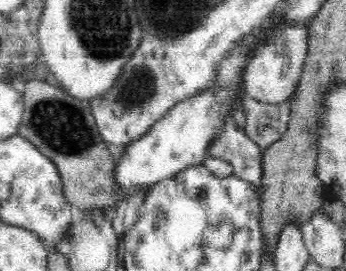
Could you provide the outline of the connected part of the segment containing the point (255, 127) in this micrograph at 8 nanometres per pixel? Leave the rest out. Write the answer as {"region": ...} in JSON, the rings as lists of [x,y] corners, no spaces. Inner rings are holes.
{"region":[[[249,97],[240,99],[238,105],[246,115],[245,133],[260,148],[268,148],[285,133],[291,115],[290,100],[270,104]]]}

